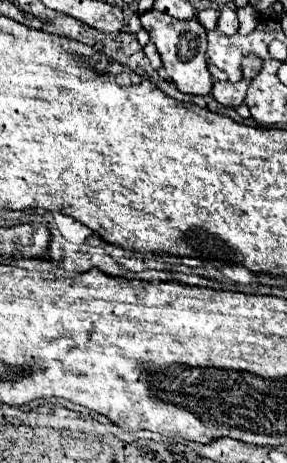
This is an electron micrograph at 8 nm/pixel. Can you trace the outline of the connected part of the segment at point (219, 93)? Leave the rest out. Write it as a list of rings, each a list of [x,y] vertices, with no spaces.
[[[243,79],[241,83],[215,83],[213,85],[213,97],[217,103],[225,105],[225,107],[237,107],[245,101],[247,89],[249,89],[249,79]]]

